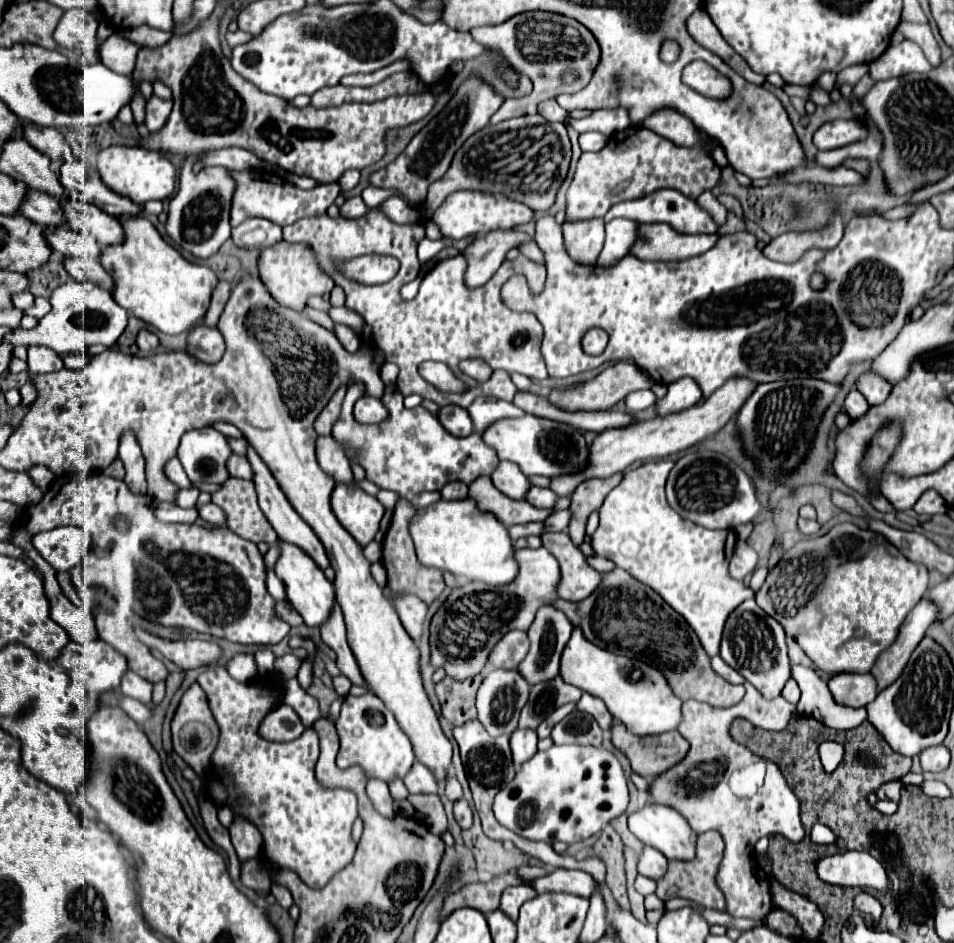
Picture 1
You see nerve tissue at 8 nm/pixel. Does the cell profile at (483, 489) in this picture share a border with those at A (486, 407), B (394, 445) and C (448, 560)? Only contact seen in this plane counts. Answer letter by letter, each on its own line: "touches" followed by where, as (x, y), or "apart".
A: apart
B: touches (478, 477)
C: touches (487, 512)

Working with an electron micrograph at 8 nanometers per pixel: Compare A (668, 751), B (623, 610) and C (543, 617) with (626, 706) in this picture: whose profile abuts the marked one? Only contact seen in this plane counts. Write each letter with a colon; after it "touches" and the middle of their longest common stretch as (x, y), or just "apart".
A: touches (641, 735)
B: touches (631, 658)
C: touches (563, 649)

